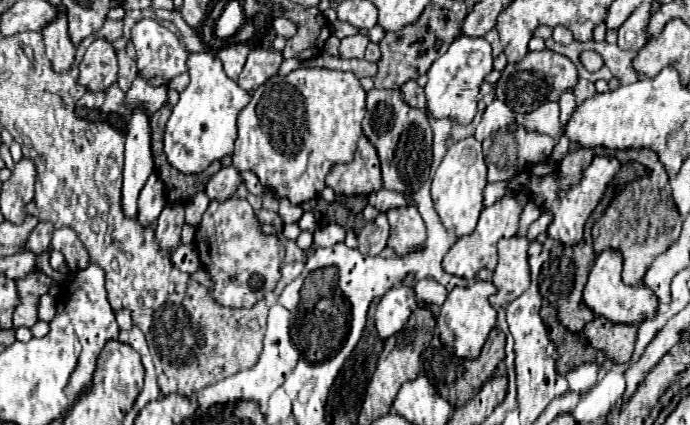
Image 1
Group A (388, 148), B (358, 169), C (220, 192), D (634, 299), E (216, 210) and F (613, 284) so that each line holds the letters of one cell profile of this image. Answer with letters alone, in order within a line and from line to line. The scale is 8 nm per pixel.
A
B
C
D F
E

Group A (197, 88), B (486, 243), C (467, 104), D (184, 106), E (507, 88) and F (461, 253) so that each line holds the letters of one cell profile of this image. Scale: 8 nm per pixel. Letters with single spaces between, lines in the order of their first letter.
A D
B F
C
E

